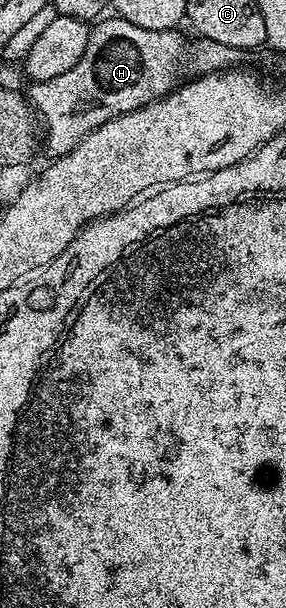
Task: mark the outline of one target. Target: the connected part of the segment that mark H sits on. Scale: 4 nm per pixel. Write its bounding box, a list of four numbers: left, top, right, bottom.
[26,16,249,159]

